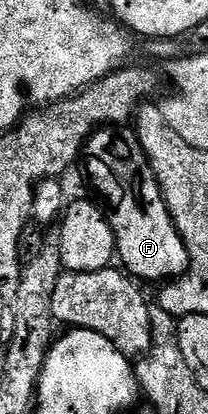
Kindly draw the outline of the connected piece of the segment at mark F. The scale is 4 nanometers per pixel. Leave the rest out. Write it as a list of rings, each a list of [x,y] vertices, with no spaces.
[[[133,129],[95,130],[86,142],[85,162],[86,174],[110,221],[116,258],[119,263],[123,262],[125,273],[143,283],[161,283],[184,274],[190,266],[186,245],[170,218],[150,161],[146,159],[144,148],[140,148],[140,140]]]

